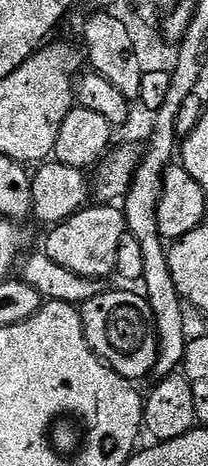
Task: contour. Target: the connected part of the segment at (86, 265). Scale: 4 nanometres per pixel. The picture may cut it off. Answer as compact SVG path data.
M88 204L84 209L79 210L74 216L67 218L65 222L53 225L52 230L48 234L48 239L45 240L44 246L42 246L43 253L47 254L50 260L54 260L54 264L62 264L62 268L70 268L70 272L78 272L78 276L83 278L95 278L97 280L107 279L107 274L110 275L116 269L116 261L118 260L118 244L122 244L122 236L126 233L126 227L124 225L124 211L119 205L116 204Z

